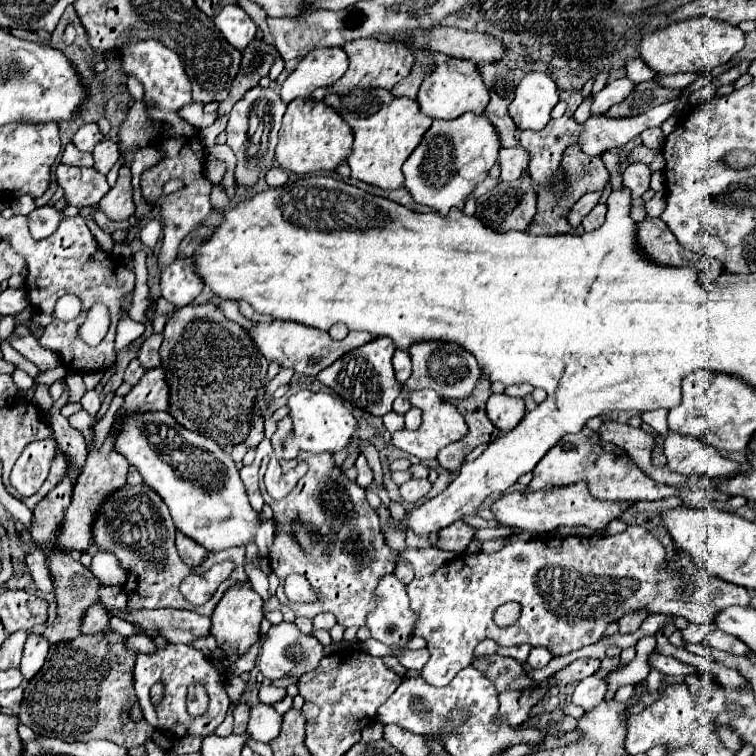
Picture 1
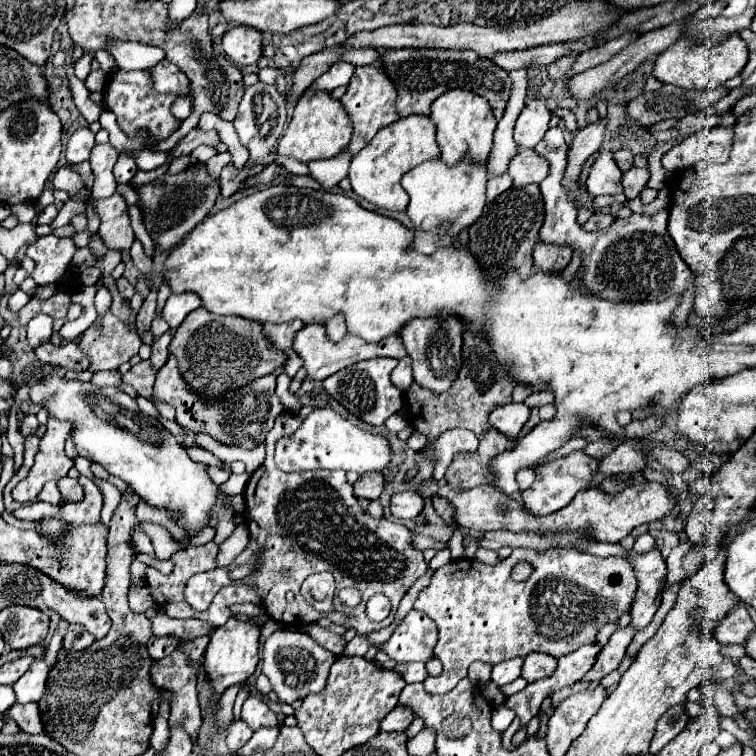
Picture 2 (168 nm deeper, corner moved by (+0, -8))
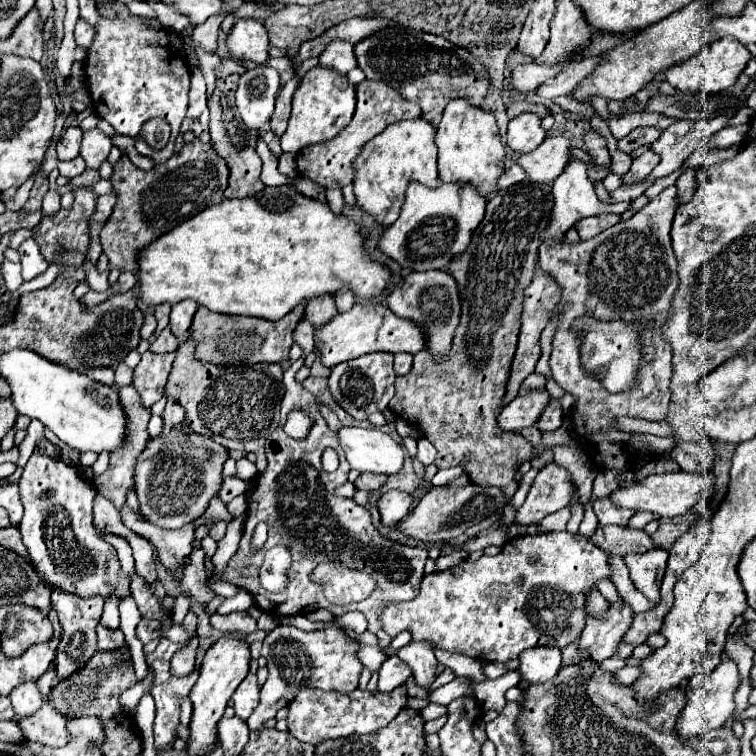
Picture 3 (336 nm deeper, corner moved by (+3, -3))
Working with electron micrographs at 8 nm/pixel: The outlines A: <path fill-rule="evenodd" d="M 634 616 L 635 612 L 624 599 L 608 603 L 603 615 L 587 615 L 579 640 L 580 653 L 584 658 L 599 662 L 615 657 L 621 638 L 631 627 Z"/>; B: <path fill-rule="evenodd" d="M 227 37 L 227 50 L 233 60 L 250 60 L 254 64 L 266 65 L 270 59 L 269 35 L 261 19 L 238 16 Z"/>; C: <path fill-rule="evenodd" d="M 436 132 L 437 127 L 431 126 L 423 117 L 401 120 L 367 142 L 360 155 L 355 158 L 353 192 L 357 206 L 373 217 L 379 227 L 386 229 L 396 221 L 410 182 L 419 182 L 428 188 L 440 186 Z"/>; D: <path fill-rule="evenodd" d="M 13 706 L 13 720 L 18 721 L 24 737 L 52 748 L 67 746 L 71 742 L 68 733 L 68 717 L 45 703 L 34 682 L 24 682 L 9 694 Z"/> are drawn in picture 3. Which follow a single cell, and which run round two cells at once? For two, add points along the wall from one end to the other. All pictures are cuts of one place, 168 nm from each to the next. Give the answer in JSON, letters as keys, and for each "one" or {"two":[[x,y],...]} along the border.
{"A":"one","B":"one","C":"one","D":{"two":[[45,703],[31,715],[18,721]]}}

